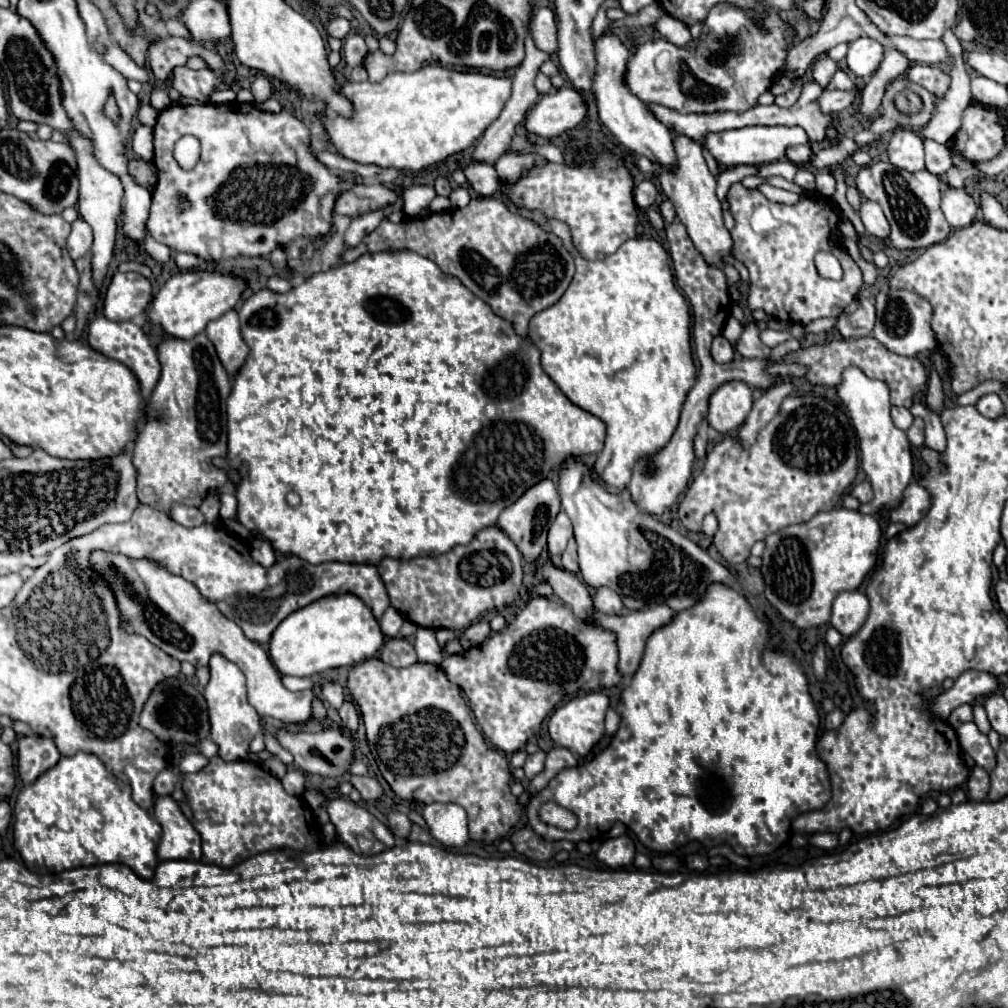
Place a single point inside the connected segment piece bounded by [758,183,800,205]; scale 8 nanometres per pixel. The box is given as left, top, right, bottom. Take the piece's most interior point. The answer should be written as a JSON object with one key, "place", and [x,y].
{"place":[772,193]}

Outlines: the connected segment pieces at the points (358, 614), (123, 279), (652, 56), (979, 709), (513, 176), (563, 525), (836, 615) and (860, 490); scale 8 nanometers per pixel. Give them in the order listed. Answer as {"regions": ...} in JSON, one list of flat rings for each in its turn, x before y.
{"regions":[[[330,595,288,615,272,633,268,655,282,675,310,677,328,669,352,667,378,655,384,635,372,611,356,595]],[[114,273,104,297,104,317,110,321,130,321,144,313,152,299,148,279,138,273]],[[728,3,712,7,700,41,690,41,686,47,676,47,666,39,640,45,628,61,624,83,644,103,660,103,680,113,742,113,754,107,756,99,774,83,772,79,780,75,794,33,774,11,764,19,768,33,760,33,750,17,750,11]],[[974,705,974,723,976,723,978,729,980,729,982,733,986,733,986,735,988,735,988,731,992,729,992,727,988,725,988,717,986,717,982,705]],[[528,153,528,155,502,155,496,161,496,171,500,175,500,179,508,185,512,185,512,181,518,181,520,177,526,177,530,169,544,165,546,159,536,157,536,153]],[[560,511,556,521,552,523,552,527,548,531,548,551,550,551,550,555,554,555,554,557,562,555,570,537,572,537,572,523,570,523,568,515,564,511]],[[844,591,834,599,830,623,844,635,852,637,868,617,868,599,860,591]],[[864,479,862,483,858,483,854,489,852,489,852,495,856,499,860,499,860,503,868,503,874,495,872,495,872,487,870,487,870,481]]]}

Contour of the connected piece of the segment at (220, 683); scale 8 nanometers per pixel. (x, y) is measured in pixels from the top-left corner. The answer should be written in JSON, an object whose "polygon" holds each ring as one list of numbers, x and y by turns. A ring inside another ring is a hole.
{"polygon":[[212,653,208,667,210,667,210,681,204,687,204,697,208,703,208,715,210,715,210,733,212,733,210,737,220,747,218,755,224,761,246,759,250,741,260,731,260,715,248,703,248,697,246,697,246,677,236,663,228,661,220,653]]}

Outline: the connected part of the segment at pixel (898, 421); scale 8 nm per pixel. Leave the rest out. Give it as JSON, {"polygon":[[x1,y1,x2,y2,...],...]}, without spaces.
{"polygon":[[892,407,892,421,894,421,894,425,898,429,906,431,912,425,914,417,912,417,912,413,906,407]]}

